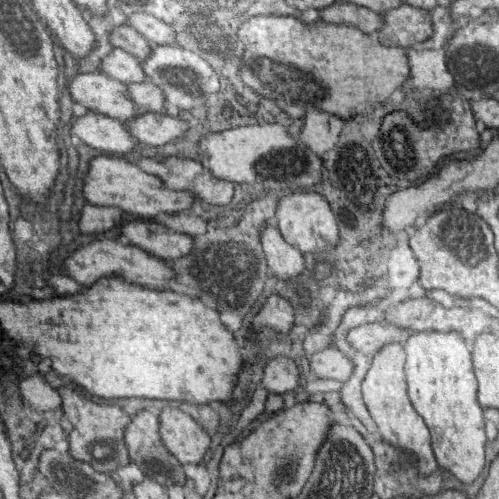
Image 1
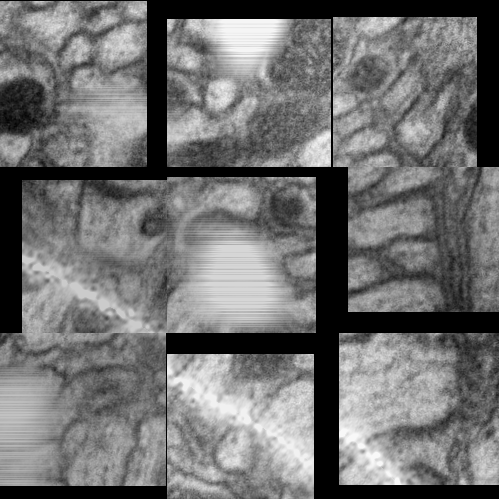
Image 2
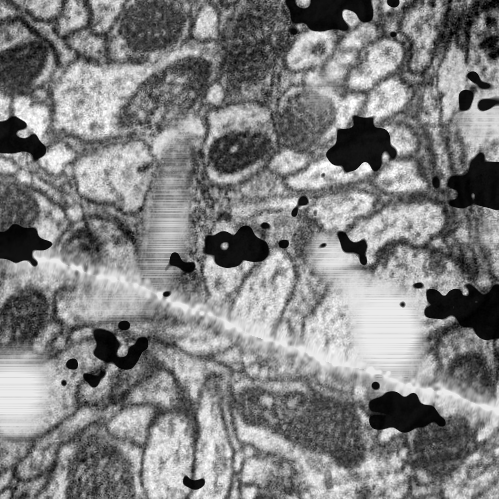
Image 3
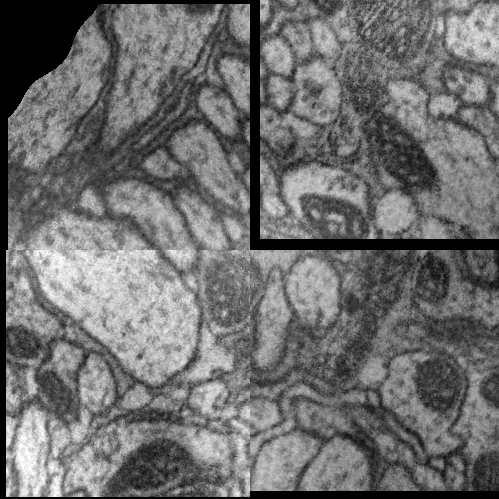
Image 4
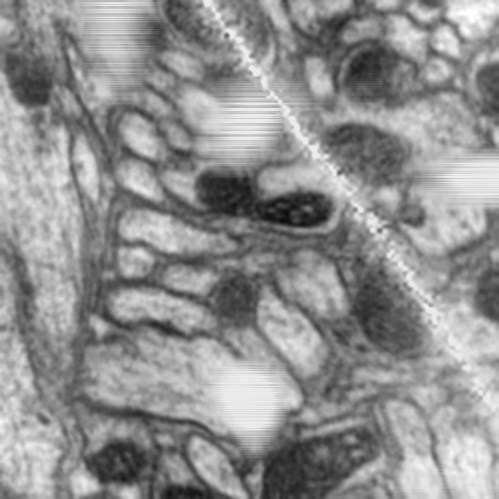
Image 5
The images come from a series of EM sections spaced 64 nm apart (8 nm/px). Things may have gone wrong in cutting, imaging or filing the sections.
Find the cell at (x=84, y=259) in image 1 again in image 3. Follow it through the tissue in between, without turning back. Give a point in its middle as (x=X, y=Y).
(x=417, y=221)

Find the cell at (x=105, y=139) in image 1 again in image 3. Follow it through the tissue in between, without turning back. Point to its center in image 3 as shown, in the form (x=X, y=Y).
(x=392, y=96)

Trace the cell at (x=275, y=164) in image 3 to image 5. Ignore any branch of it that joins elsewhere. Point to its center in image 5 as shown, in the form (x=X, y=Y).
(x=240, y=225)

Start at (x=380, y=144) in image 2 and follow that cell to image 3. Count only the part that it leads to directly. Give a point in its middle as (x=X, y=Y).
(x=371, y=31)

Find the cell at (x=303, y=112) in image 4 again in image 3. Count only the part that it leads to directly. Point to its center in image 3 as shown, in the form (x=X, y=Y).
(x=314, y=46)

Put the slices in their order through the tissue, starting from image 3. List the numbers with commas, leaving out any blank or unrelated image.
3, 5, 2, 4, 1

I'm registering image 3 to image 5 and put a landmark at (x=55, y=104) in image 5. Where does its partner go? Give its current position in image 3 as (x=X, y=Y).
(x=474, y=14)

